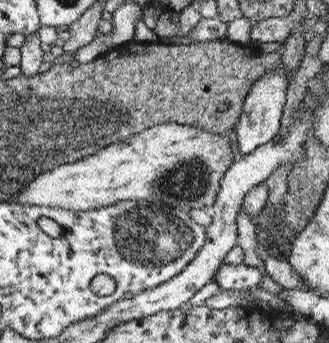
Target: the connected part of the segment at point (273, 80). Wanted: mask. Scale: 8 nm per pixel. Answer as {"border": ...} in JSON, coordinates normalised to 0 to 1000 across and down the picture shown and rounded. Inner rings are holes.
{"border":[[[851,181],[851,192],[827,198],[827,207],[809,210],[790,233],[778,233],[760,262],[726,335],[717,391],[723,399],[723,437],[733,455],[751,455],[772,443],[787,426],[827,408],[851,385],[854,347],[872,294],[875,227],[869,227],[869,192]]]}

